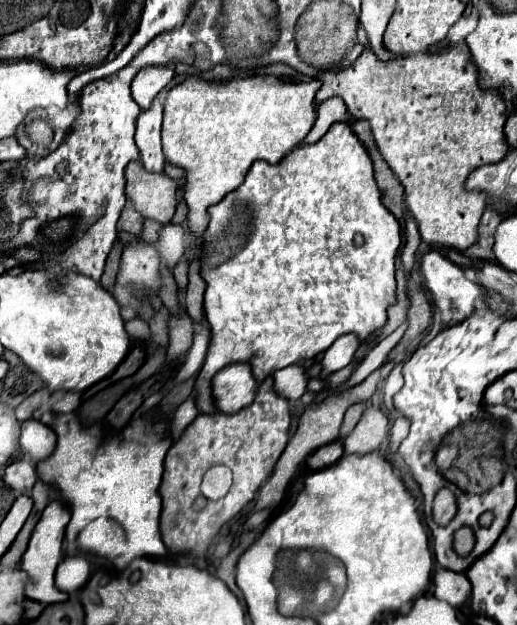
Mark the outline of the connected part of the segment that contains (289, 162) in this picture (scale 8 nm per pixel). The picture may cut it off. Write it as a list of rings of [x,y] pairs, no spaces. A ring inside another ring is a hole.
[[[335,122],[329,128],[329,134],[325,134],[325,138],[321,138],[321,142],[297,146],[279,164],[267,164],[267,162],[261,162],[261,160],[253,162],[253,166],[249,168],[243,184],[237,190],[229,192],[219,204],[209,208],[209,228],[207,228],[209,234],[216,236],[227,231],[234,217],[232,209],[237,206],[245,207],[250,218],[245,250],[241,250],[241,254],[237,254],[237,258],[233,258],[233,262],[225,262],[225,266],[217,266],[217,268],[203,266],[201,268],[201,276],[207,284],[207,290],[205,290],[205,316],[207,316],[207,322],[211,326],[211,344],[209,344],[209,350],[207,350],[205,364],[197,374],[195,392],[197,392],[197,408],[199,408],[199,412],[205,412],[205,414],[215,412],[213,396],[211,396],[211,380],[221,368],[225,368],[233,362],[249,362],[251,368],[253,368],[255,380],[261,382],[261,378],[265,378],[271,372],[275,372],[279,368],[285,368],[289,364],[297,364],[297,362],[301,362],[301,358],[315,358],[319,354],[323,354],[343,334],[353,332],[361,340],[367,340],[373,332],[377,332],[379,328],[385,326],[387,308],[391,304],[395,304],[395,256],[397,256],[397,250],[401,246],[401,228],[399,228],[397,218],[383,206],[381,192],[379,192],[377,182],[373,178],[371,158],[369,158],[365,146],[359,142],[359,138],[353,134],[349,124]],[[357,234],[363,238],[361,246],[355,244]]]

